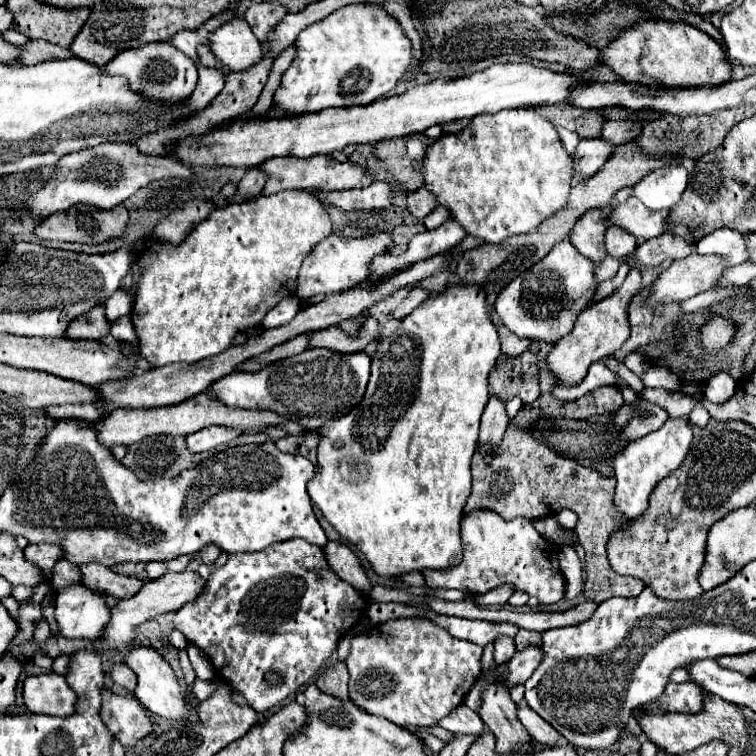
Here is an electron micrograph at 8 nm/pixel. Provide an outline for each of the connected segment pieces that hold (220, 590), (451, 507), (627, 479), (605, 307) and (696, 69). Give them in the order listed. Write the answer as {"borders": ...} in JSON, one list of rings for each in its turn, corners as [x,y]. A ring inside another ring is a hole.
{"borders":[[[[291,538],[275,542],[259,552],[229,554],[225,566],[217,568],[203,588],[203,592],[185,604],[175,614],[175,628],[185,634],[189,642],[205,650],[215,668],[215,676],[231,682],[257,712],[265,712],[285,700],[289,694],[297,694],[307,684],[325,660],[335,652],[337,642],[347,634],[347,606],[349,606],[349,630],[353,630],[363,616],[367,616],[369,600],[355,590],[349,582],[341,580],[327,564],[323,548],[303,540]],[[275,670],[283,674],[279,686],[265,682],[265,672]]],[[[449,286],[445,294],[437,298],[429,298],[423,304],[419,304],[409,316],[403,318],[403,324],[397,332],[393,332],[389,338],[383,338],[377,346],[377,352],[371,360],[371,378],[367,384],[367,392],[363,400],[345,416],[331,420],[319,428],[319,446],[317,446],[317,468],[313,480],[309,480],[307,490],[311,496],[311,502],[323,512],[323,516],[331,522],[331,526],[349,540],[357,550],[361,550],[373,570],[379,576],[401,576],[405,572],[423,570],[423,568],[449,568],[453,564],[459,564],[463,558],[461,552],[461,536],[459,536],[459,520],[463,514],[465,500],[471,492],[471,456],[473,448],[477,446],[477,434],[479,434],[479,420],[483,414],[483,408],[489,400],[489,388],[487,388],[487,376],[499,356],[499,336],[489,320],[489,308],[485,304],[485,292],[479,286]]],[[[688,416],[669,418],[659,430],[631,442],[623,452],[613,458],[613,470],[617,478],[615,490],[615,506],[627,518],[637,518],[647,510],[647,498],[653,492],[655,484],[663,480],[671,470],[679,468],[689,452],[689,444],[693,438]]],[[[631,268],[623,286],[617,288],[609,298],[603,298],[599,302],[589,304],[577,318],[573,330],[561,338],[559,342],[555,342],[553,350],[547,354],[547,364],[549,370],[555,374],[557,380],[561,380],[563,384],[577,384],[585,378],[587,368],[593,362],[599,362],[607,356],[613,356],[631,336],[631,324],[629,324],[629,316],[627,316],[627,306],[631,302],[631,298],[639,292],[641,288],[641,272],[637,268]]],[[[653,22],[637,24],[635,28],[629,28],[621,32],[607,48],[601,50],[601,58],[607,66],[611,66],[623,80],[627,82],[641,82],[641,84],[663,84],[667,88],[673,86],[685,86],[685,88],[697,88],[703,84],[723,84],[723,80],[731,80],[733,66],[727,64],[727,58],[723,56],[723,48],[705,32],[689,26],[689,24],[671,24],[671,22]]]]}

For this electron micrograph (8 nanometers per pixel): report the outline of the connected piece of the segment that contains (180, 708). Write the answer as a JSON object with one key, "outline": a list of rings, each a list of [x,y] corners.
{"outline":[[[135,648],[125,656],[125,664],[137,674],[137,688],[135,696],[141,700],[141,704],[151,710],[153,714],[167,718],[167,720],[189,720],[193,708],[187,704],[185,692],[179,688],[179,680],[169,666],[169,662],[155,650],[155,648]]]}

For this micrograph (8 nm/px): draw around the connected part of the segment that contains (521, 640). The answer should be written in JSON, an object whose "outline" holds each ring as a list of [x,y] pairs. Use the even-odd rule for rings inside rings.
{"outline":[[[519,628],[517,636],[515,636],[517,650],[523,650],[525,646],[529,646],[529,644],[539,644],[539,642],[541,642],[541,632],[531,632],[531,630]]]}

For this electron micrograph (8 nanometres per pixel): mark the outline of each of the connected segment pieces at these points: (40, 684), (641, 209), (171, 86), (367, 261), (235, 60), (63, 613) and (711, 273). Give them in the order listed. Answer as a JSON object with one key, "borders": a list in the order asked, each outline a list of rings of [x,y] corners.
{"borders":[[[[55,672],[27,676],[23,682],[23,702],[31,712],[37,712],[37,714],[69,716],[75,712],[75,692],[69,688],[65,676],[55,674]]],[[[631,196],[623,204],[617,202],[607,224],[625,228],[633,236],[637,236],[639,244],[643,244],[645,240],[663,234],[663,224],[667,224],[667,216],[669,212],[651,212],[643,206],[641,200],[635,200],[635,196]]],[[[153,42],[139,48],[123,50],[109,64],[103,66],[107,74],[121,74],[129,78],[131,88],[157,100],[183,100],[191,96],[197,86],[197,62],[177,50],[171,42]]],[[[379,230],[371,236],[355,240],[341,236],[329,236],[321,240],[301,266],[297,296],[311,298],[315,294],[333,294],[361,284],[371,272],[371,260],[375,260],[375,256],[381,256],[383,252],[391,252],[391,248],[393,248],[393,234],[389,230]]],[[[235,18],[209,36],[209,48],[229,72],[241,72],[259,62],[261,42],[243,18]]],[[[73,586],[57,592],[55,618],[63,636],[95,640],[109,622],[109,606],[103,594],[87,586]]],[[[691,254],[683,260],[675,260],[653,282],[653,292],[647,298],[647,306],[681,302],[701,292],[707,292],[715,286],[715,280],[719,280],[725,270],[727,262],[723,262],[723,258],[719,256]]]]}

